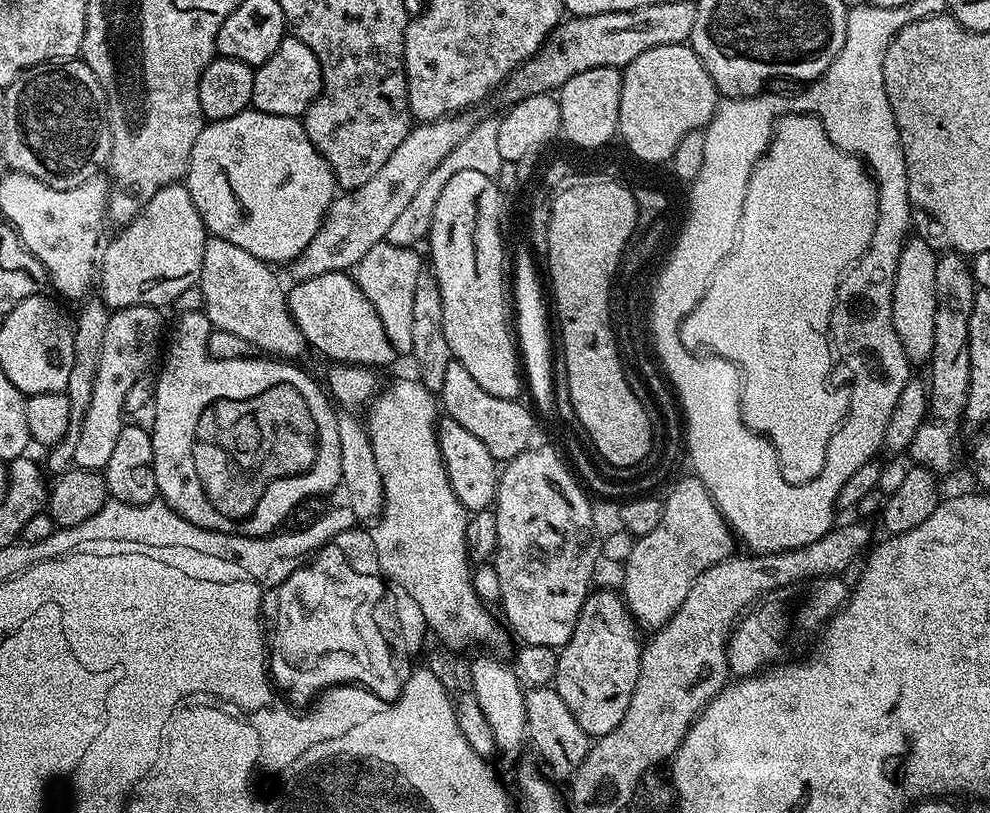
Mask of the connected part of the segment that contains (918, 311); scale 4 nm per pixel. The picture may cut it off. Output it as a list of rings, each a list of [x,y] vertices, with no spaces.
[[[909,238],[902,246],[902,254],[898,258],[892,295],[892,317],[900,345],[904,347],[904,352],[913,365],[928,362],[934,350],[937,259],[937,249],[919,238]]]

